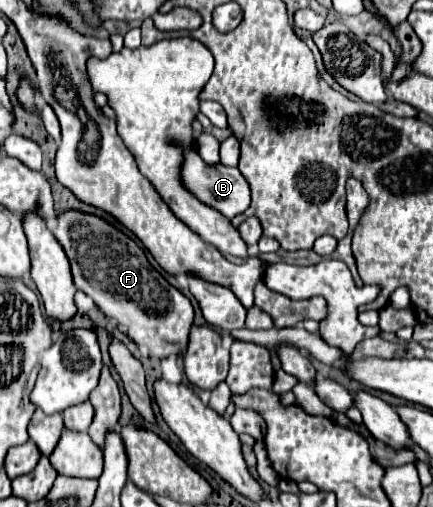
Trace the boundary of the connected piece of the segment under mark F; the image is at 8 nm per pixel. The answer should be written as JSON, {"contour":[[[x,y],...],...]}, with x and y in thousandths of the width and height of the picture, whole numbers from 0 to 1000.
{"contour":[[[152,412],[120,436],[120,460],[143,479],[166,523],[171,562],[208,582],[245,625],[291,641],[300,665],[356,704],[411,700],[434,677],[443,645],[443,598],[374,538],[346,523],[337,491],[226,424]]]}

